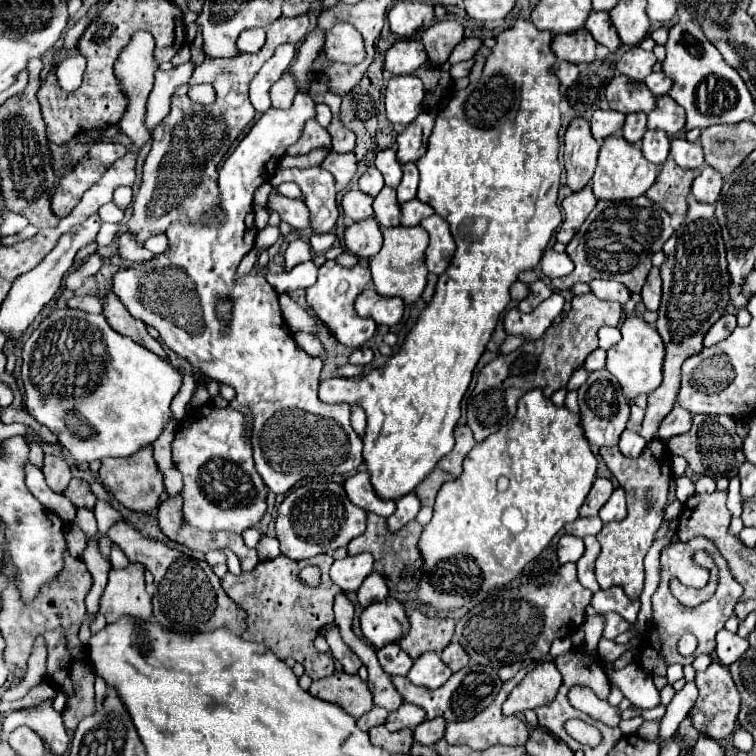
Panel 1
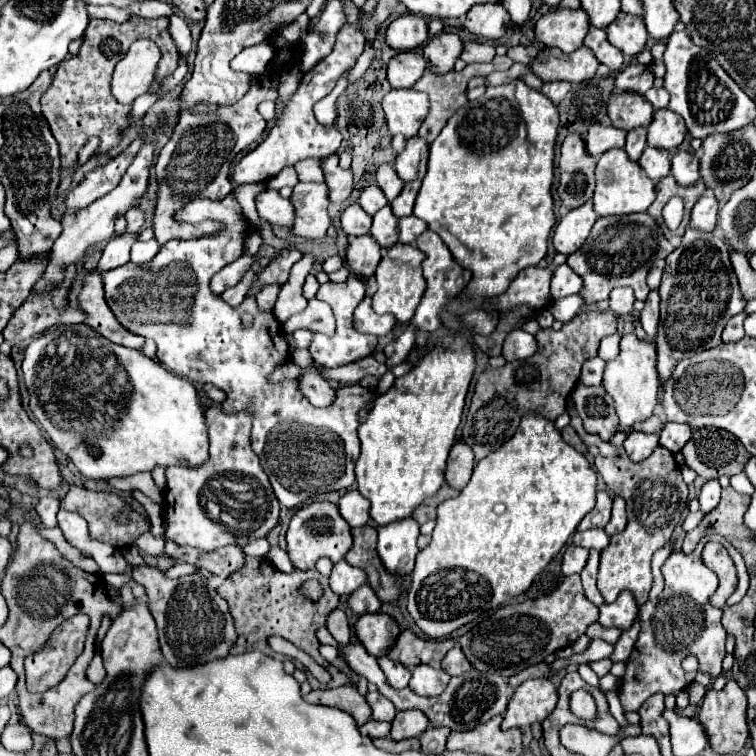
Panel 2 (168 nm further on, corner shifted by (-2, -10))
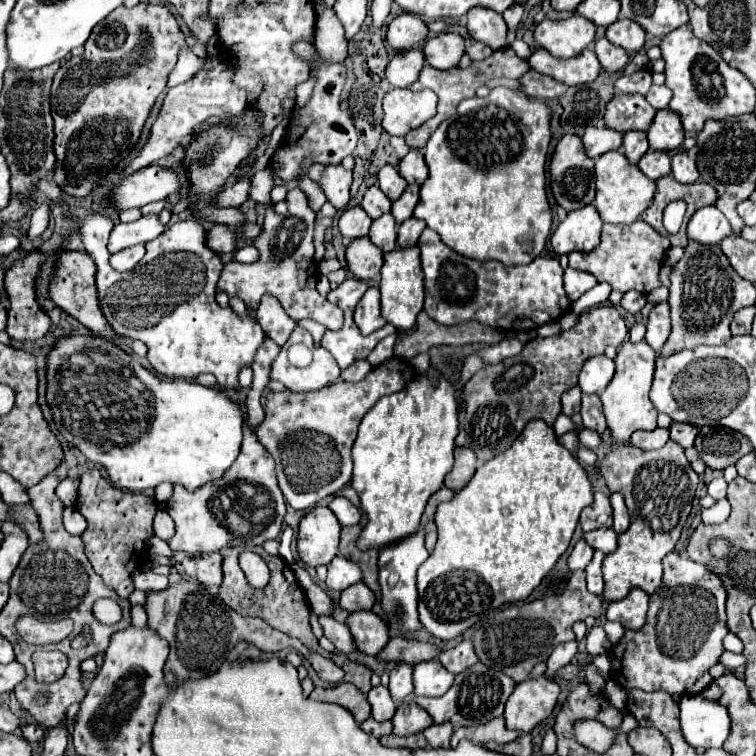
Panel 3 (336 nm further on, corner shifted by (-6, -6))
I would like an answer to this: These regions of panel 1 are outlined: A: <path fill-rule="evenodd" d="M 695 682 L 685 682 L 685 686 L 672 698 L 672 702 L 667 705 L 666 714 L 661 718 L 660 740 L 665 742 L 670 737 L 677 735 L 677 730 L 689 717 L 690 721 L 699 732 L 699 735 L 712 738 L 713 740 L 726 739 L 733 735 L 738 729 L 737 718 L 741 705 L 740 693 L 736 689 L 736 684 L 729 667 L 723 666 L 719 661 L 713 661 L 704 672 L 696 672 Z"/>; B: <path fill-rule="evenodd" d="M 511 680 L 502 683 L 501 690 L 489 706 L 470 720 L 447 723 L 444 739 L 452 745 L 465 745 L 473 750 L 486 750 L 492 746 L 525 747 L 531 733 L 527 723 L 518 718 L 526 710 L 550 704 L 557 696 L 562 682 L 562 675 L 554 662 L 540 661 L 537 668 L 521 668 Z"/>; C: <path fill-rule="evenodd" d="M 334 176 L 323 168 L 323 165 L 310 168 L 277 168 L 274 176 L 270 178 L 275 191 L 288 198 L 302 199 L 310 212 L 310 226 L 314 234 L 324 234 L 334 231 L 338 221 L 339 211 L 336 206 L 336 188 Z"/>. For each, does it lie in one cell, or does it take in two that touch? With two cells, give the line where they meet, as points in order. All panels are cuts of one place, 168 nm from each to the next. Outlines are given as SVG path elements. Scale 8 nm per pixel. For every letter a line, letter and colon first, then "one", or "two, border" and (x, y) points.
A: two, border (695, 682), (698, 694), (694, 705), (687, 714), (688, 716)
B: two, border (528, 672), (509, 692), (501, 706), (501, 711), (505, 715), (517, 715)
C: two, border (274, 188), (281, 182), (293, 181), (299, 188), (302, 198)

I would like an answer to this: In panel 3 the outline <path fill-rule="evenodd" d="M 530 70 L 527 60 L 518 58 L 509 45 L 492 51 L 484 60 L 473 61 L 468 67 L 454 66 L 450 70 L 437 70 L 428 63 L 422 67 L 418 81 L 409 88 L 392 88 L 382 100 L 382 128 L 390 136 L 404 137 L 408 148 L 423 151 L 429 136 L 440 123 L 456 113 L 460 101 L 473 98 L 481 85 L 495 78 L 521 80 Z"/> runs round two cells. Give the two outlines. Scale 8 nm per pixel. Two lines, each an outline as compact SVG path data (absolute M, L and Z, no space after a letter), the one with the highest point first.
M509 45L500 48L500 50L492 51L492 54L489 54L484 60L473 61L466 68L454 66L450 68L450 70L441 71L429 66L428 63L425 63L420 72L418 81L415 85L410 86L409 89L412 89L412 91L423 89L432 90L432 93L436 94L438 97L437 112L436 115L433 115L433 118L424 122L422 126L415 128L415 130L409 130L409 132L403 136L406 144L408 144L408 148L423 151L424 147L426 147L429 136L436 131L436 128L440 126L440 123L456 113L460 101L473 98L473 96L476 95L476 90L481 85L486 85L486 82L502 77L521 80L528 70L530 70L528 61L518 58L514 53L514 49Z
M392 88L382 100L382 128L390 136L405 136L436 115L438 97L432 90Z

